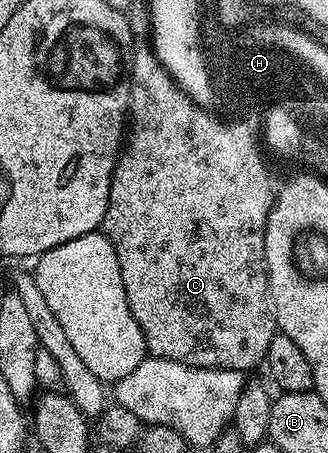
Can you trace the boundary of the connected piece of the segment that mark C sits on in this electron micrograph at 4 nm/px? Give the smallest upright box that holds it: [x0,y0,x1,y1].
[103,44,275,371]

